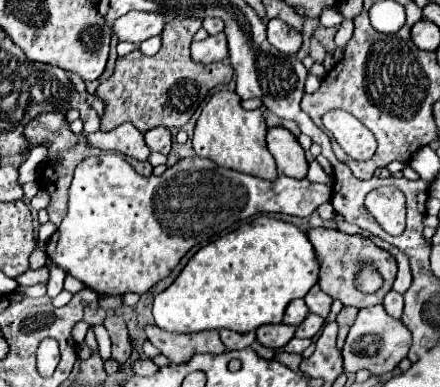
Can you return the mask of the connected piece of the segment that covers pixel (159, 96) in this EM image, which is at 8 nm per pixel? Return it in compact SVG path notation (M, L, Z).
M173 18L167 22L161 38L163 38L163 46L161 50L147 58L145 54L141 54L139 50L117 58L115 64L115 72L111 78L107 78L105 82L99 84L99 88L95 90L95 96L99 100L103 100L105 104L105 114L101 116L101 130L113 130L117 126L121 126L123 122L131 122L133 126L165 126L165 128L181 128L189 122L189 118L195 114L197 110L197 102L203 102L203 98L207 96L207 92L219 84L227 84L233 78L233 70L229 64L217 62L217 64L207 64L207 66L195 66L195 62L191 62L189 58L189 44L193 40L193 34L201 28L201 20L199 18Z

